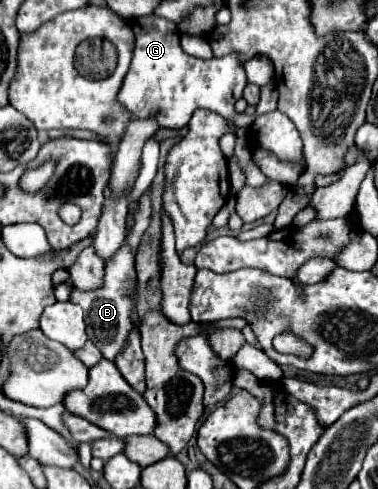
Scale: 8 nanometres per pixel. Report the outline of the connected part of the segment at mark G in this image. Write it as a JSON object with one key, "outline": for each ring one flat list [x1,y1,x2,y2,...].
{"outline":[[155,16,135,18,131,20,131,28,135,32,135,54,117,98,133,118,155,116,161,128,179,130,187,126,193,110,207,108,221,116,233,116,237,120,237,128,241,128,251,125,257,116,277,108,278,92,273,84,268,84,262,87,260,109,253,117,235,112,233,106,243,96,243,88,247,86,245,70,237,64,237,56,223,56,217,60,193,58,181,50,177,26]]}

